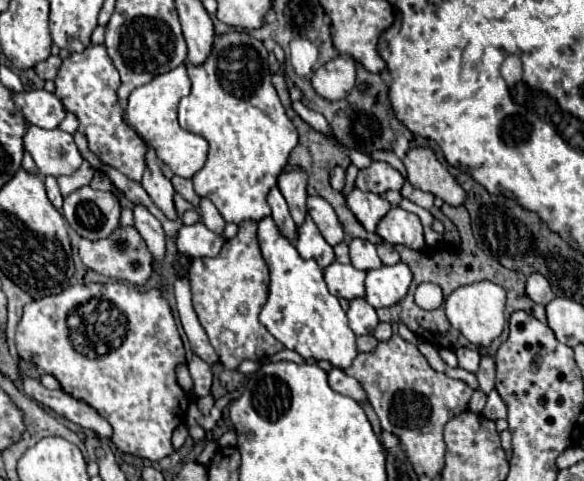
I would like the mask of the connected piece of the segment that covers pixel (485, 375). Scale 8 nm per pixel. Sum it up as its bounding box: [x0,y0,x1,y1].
[476,357,496,395]

